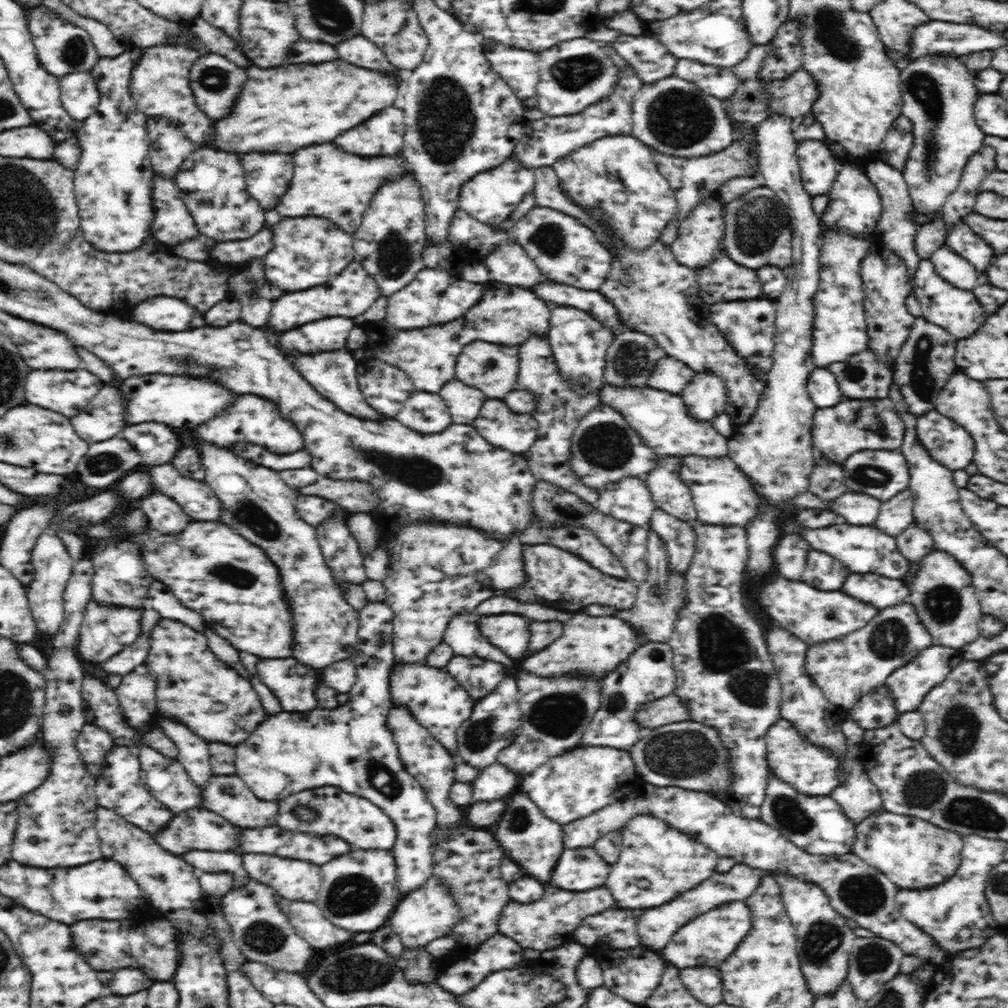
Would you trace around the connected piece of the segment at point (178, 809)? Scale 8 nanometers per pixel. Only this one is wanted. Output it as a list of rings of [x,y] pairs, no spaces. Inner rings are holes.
[[[142,746],[139,752],[140,767],[142,767],[142,784],[158,802],[162,803],[162,806],[174,814],[180,814],[200,807],[203,802],[201,800],[202,788],[191,780],[184,766],[178,760],[163,756],[160,752],[148,748],[148,746]]]

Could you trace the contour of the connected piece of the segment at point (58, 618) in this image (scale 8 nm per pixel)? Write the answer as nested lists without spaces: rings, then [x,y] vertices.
[[[46,530],[36,541],[32,549],[31,563],[34,569],[33,581],[25,585],[29,609],[32,611],[36,627],[46,634],[54,636],[64,618],[64,590],[72,574],[75,560],[70,557],[66,546],[55,533]]]

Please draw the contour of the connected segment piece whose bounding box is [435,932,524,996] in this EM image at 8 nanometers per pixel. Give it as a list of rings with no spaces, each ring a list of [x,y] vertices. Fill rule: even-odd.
[[[496,932],[488,940],[484,940],[468,958],[462,961],[452,961],[451,966],[437,976],[435,983],[441,985],[442,989],[450,994],[457,996],[466,994],[478,986],[478,983],[482,982],[489,974],[524,966],[523,951],[524,949],[514,939]]]

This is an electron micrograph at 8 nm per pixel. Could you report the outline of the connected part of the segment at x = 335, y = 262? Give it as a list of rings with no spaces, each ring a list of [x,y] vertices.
[[[284,217],[273,226],[272,241],[274,248],[264,258],[265,278],[284,292],[321,286],[355,260],[352,235],[325,218]]]

